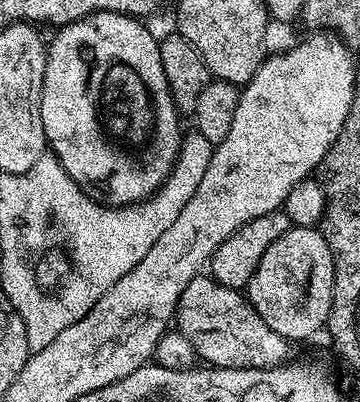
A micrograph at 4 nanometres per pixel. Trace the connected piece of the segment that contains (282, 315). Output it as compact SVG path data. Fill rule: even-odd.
M292 226L285 236L277 236L261 256L257 272L245 287L245 297L277 336L288 340L311 338L327 325L334 283L333 256L322 232L309 226Z

